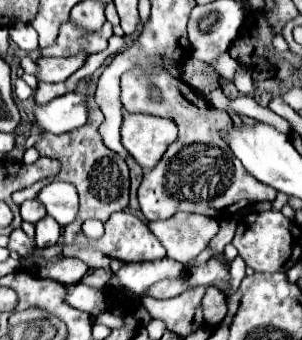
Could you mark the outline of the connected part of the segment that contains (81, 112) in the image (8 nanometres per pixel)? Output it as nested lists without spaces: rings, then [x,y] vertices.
[[[66,93],[46,105],[36,105],[36,123],[48,133],[68,133],[88,121],[92,97],[82,93]]]

